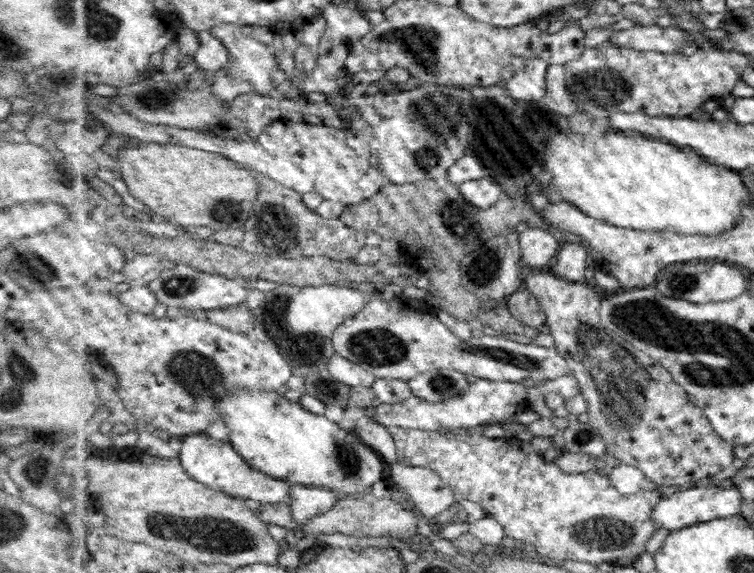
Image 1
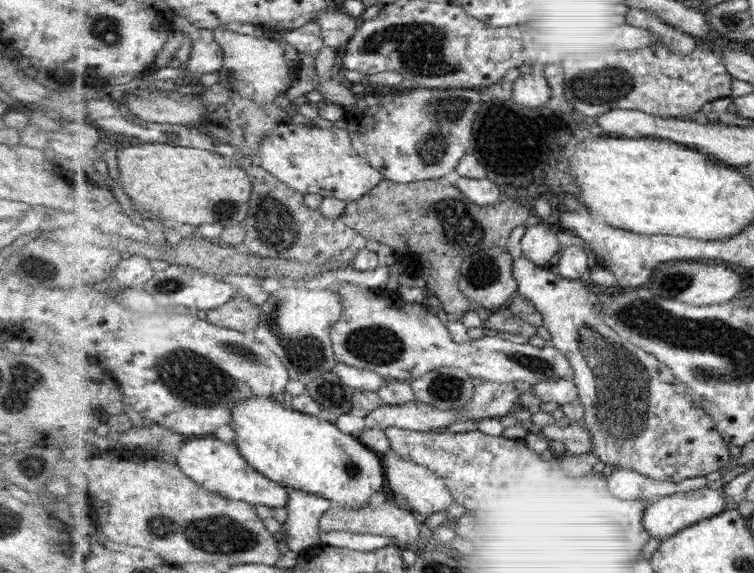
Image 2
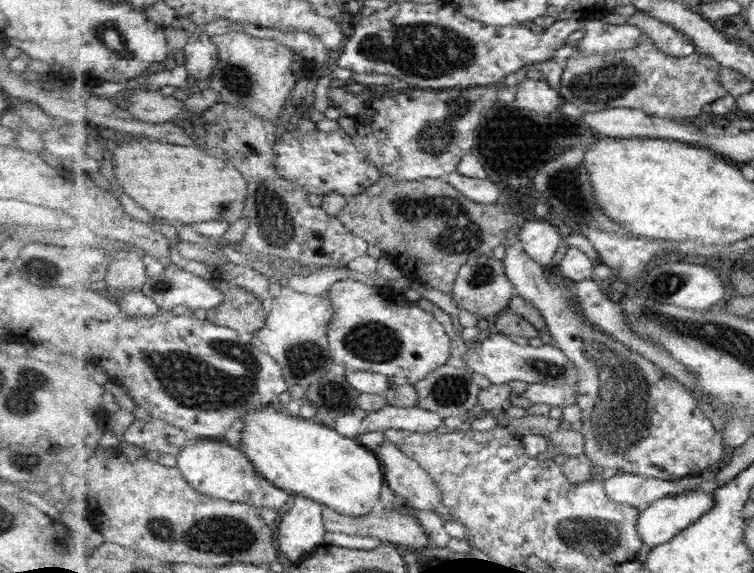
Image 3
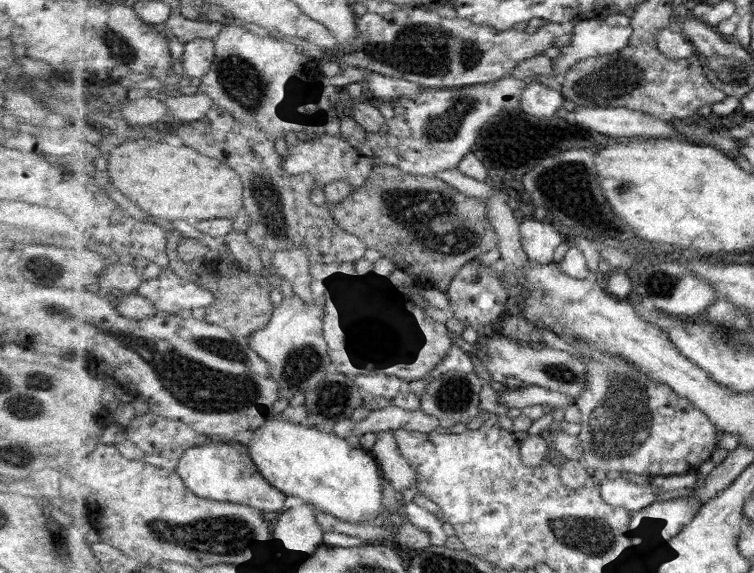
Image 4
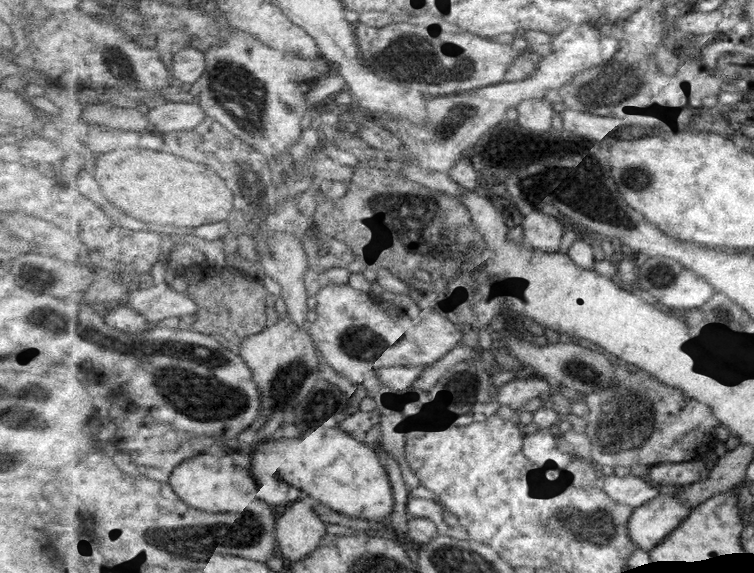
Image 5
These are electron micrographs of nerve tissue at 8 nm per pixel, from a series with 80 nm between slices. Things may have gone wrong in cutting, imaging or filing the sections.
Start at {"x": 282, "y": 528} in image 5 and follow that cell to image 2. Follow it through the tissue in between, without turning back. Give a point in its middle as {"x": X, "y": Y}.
{"x": 303, "y": 529}

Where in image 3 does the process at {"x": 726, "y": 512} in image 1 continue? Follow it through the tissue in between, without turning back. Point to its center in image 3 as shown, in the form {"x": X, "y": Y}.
{"x": 667, "y": 518}

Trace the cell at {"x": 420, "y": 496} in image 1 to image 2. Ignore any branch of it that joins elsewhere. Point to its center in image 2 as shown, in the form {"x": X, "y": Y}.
{"x": 428, "y": 495}

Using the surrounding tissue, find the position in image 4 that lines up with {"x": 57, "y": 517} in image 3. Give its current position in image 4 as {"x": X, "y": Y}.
{"x": 57, "y": 517}

